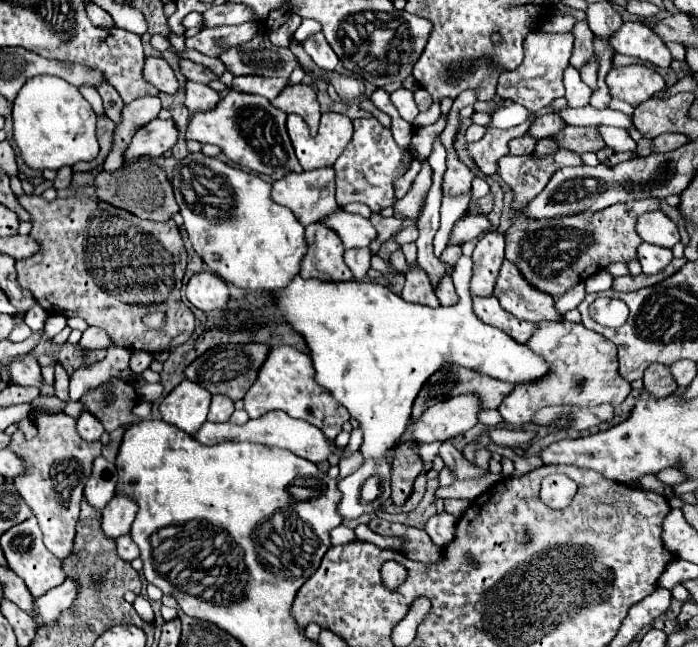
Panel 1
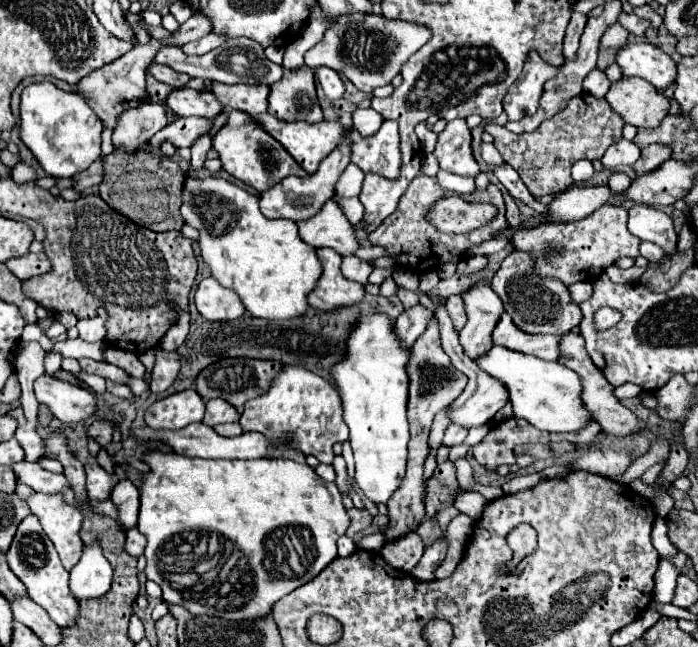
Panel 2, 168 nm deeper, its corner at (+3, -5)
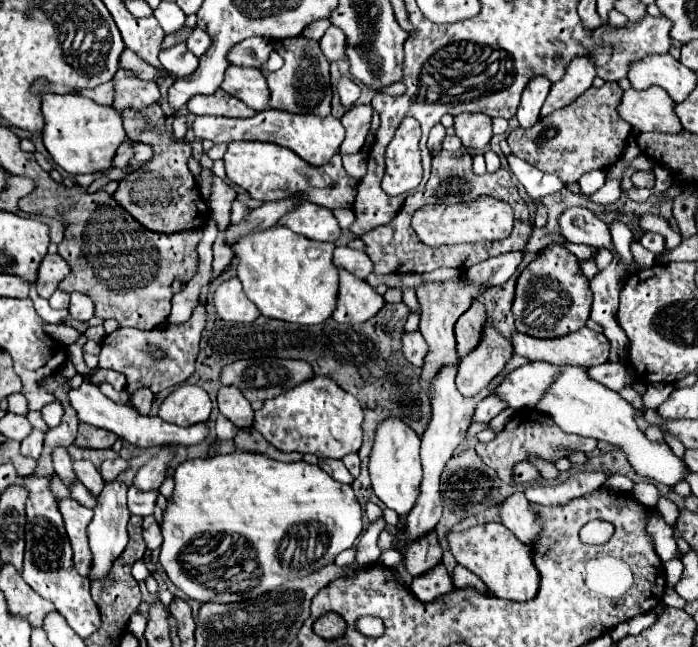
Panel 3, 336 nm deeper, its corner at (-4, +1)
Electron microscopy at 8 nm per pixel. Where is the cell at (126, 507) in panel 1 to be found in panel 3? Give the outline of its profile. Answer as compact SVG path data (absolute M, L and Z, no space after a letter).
M163 448L159 452L159 456L151 458L143 468L139 468L137 476L135 476L135 482L133 486L139 488L139 490L157 490L165 478L165 470L167 470L167 464L169 460L175 456L173 448Z

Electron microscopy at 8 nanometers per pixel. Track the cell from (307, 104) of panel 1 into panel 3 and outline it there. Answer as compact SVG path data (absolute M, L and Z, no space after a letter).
M305 36L287 38L275 44L275 50L283 56L285 64L281 70L271 72L267 76L267 84L271 90L269 108L293 112L293 114L331 114L331 82L329 82L329 62L319 50L319 42L307 40Z

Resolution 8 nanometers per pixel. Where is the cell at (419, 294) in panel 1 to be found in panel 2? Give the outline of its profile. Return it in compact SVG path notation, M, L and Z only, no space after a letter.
M418 304L418 306L402 312L402 316L396 320L396 336L406 350L412 348L418 334L422 334L430 316L432 316L432 312L428 308L424 308L422 304Z

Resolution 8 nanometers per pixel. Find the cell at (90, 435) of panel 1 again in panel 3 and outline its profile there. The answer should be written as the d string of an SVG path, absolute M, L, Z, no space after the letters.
M113 480L109 484L105 484L103 492L99 494L99 502L95 508L95 516L87 528L87 536L89 536L89 544L91 544L91 554L93 554L93 562L91 562L91 572L89 572L89 580L103 580L105 576L109 576L111 572L111 564L115 562L115 558L125 550L127 546L127 520L129 520L129 510L127 510L127 486L121 480Z

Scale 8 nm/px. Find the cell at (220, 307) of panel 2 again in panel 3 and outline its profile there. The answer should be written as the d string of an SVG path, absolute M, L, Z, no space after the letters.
M237 278L221 282L213 294L213 304L223 320L231 322L253 322L259 316L255 304L245 296Z

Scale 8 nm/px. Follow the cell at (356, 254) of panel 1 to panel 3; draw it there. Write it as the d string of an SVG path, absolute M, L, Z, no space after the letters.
M337 246L333 254L333 262L337 268L347 268L357 278L367 278L371 274L371 258L365 252L357 252L349 246Z

